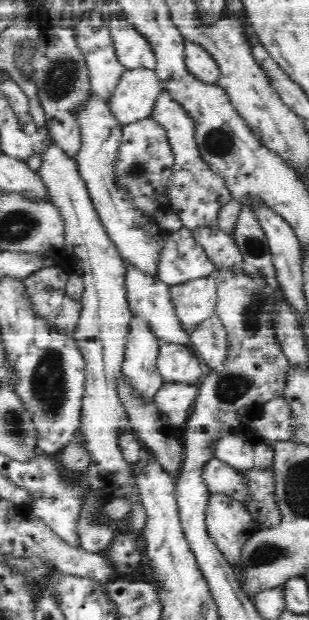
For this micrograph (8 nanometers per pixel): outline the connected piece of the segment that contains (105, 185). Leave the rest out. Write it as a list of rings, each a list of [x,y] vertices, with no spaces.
[[[92,96],[79,113],[79,122],[82,126],[82,139],[75,159],[107,234],[117,245],[127,266],[142,271],[146,276],[158,277],[159,259],[165,249],[168,232],[159,226],[153,216],[137,207],[131,193],[118,181],[115,169],[123,138],[121,123],[110,107],[100,102],[96,96]]]

